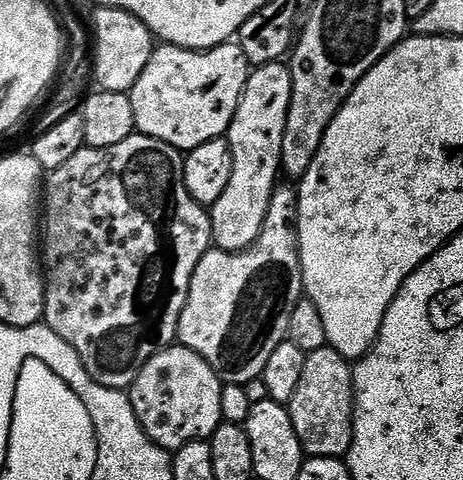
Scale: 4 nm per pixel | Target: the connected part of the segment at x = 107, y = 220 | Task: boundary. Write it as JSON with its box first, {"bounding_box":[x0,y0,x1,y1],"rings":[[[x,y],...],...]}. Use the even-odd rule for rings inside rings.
{"bounding_box":[43,134,214,390],"rings":[[[134,134],[123,138],[116,146],[106,148],[81,148],[68,162],[63,162],[59,170],[48,173],[43,184],[43,275],[45,277],[45,314],[43,323],[51,329],[83,362],[85,369],[95,382],[104,388],[118,390],[128,389],[135,382],[139,370],[147,366],[147,362],[164,348],[174,347],[179,330],[179,318],[183,314],[183,306],[187,306],[187,294],[191,290],[191,278],[195,274],[195,266],[214,247],[213,227],[209,217],[210,209],[206,205],[195,202],[191,194],[187,194],[187,186],[183,182],[183,166],[185,158],[178,148],[167,146],[167,142],[159,142],[150,136]]]}

